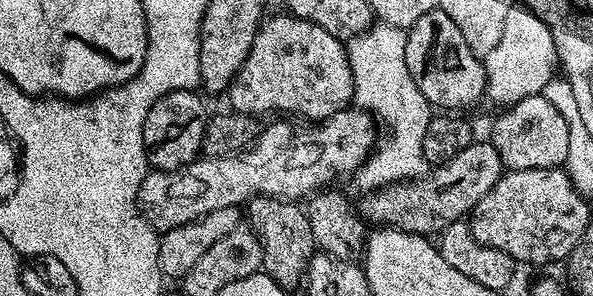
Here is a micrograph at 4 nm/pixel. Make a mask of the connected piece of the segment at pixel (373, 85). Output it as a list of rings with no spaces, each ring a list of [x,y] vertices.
[[[382,22],[372,23],[367,31],[352,36],[346,41],[347,57],[355,82],[354,103],[377,117],[378,123],[388,128],[387,137],[368,156],[358,170],[357,179],[363,190],[384,188],[397,180],[418,178],[428,171],[429,165],[423,156],[425,130],[433,115],[433,105],[417,90],[417,82],[405,66],[404,29]]]

